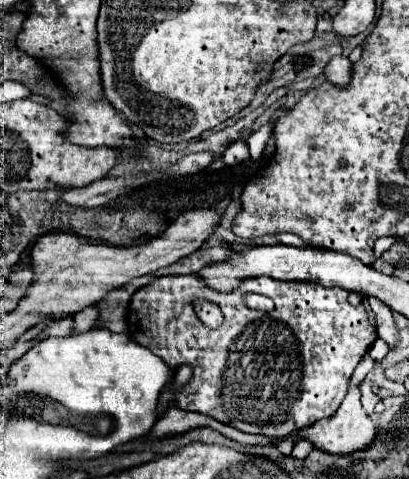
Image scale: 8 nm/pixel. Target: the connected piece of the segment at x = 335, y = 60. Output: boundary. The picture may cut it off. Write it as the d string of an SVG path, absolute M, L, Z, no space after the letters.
M342 55L334 56L325 67L325 79L334 85L345 88L351 80L352 63Z

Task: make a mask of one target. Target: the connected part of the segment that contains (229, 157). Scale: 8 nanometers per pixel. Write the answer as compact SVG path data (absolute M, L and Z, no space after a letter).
M235 141L227 147L227 151L223 153L223 161L227 165L239 165L239 163L245 163L249 159L249 149L247 149L247 143L245 141Z

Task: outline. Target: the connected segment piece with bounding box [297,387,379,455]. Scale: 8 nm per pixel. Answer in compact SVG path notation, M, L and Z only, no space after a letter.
M359 387L349 389L349 393L345 395L341 407L337 409L337 413L333 417L323 419L323 421L315 421L313 425L301 429L297 433L297 439L307 439L315 449L321 449L321 451L331 453L331 455L351 455L355 451L371 447L373 441L377 439L379 425L373 419L369 419L369 415L363 411L359 397L361 397Z

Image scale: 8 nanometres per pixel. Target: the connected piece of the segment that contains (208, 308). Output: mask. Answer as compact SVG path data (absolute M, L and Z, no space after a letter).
M197 301L197 303L195 303L195 311L197 311L199 319L201 319L207 327L211 327L211 329L215 329L215 327L219 327L219 325L223 323L223 313L219 311L219 307L217 307L215 303Z

